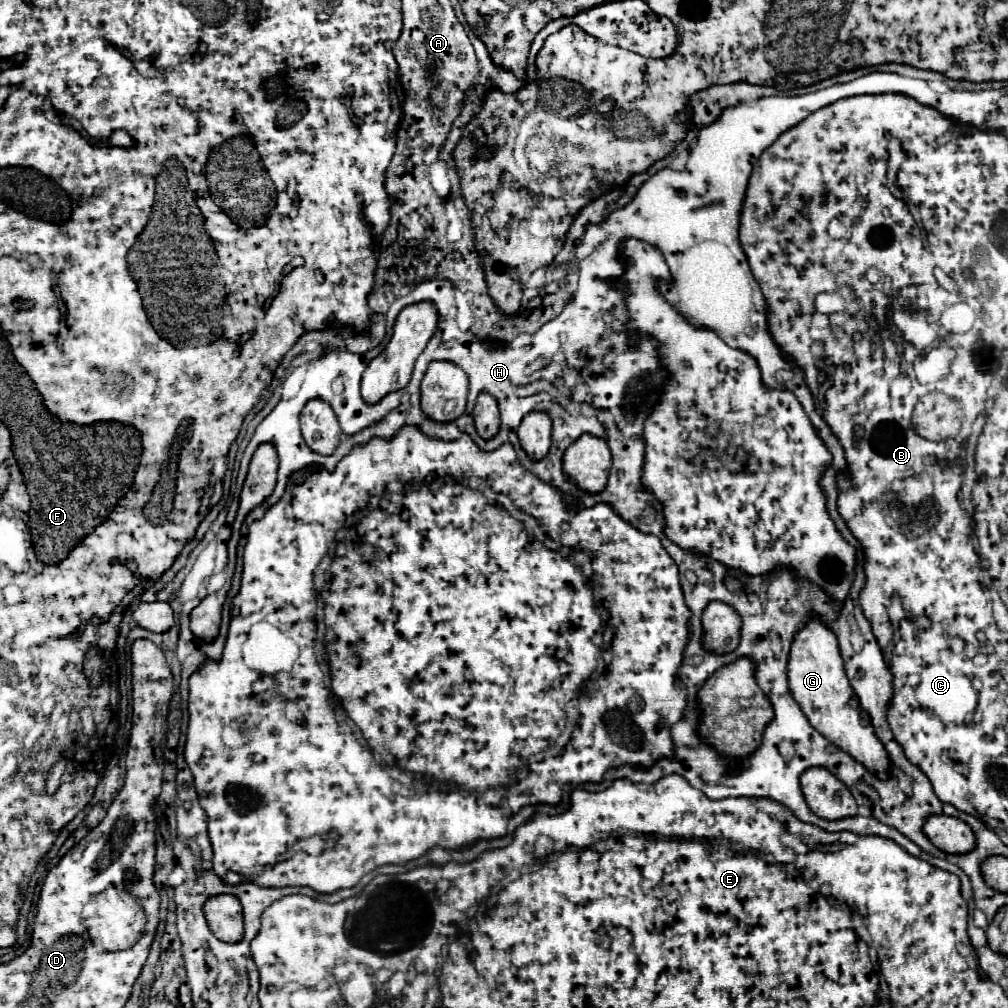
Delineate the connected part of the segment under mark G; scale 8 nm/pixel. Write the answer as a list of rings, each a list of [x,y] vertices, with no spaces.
[[[818,616],[808,620],[804,628],[794,634],[788,656],[788,682],[794,700],[800,704],[810,724],[824,738],[848,752],[880,778],[886,778],[890,774],[890,758],[882,742],[876,738],[874,728],[862,722],[862,708],[846,678],[844,662],[838,650],[838,638]]]

